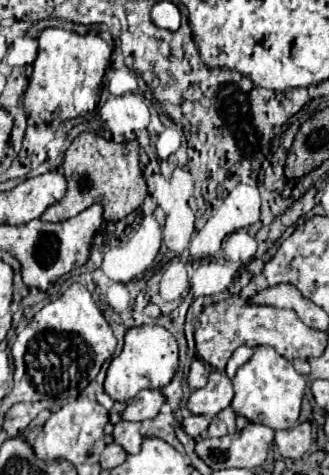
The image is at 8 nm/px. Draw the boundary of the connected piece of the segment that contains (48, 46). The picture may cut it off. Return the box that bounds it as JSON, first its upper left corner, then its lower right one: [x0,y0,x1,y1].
[24,29,113,123]

